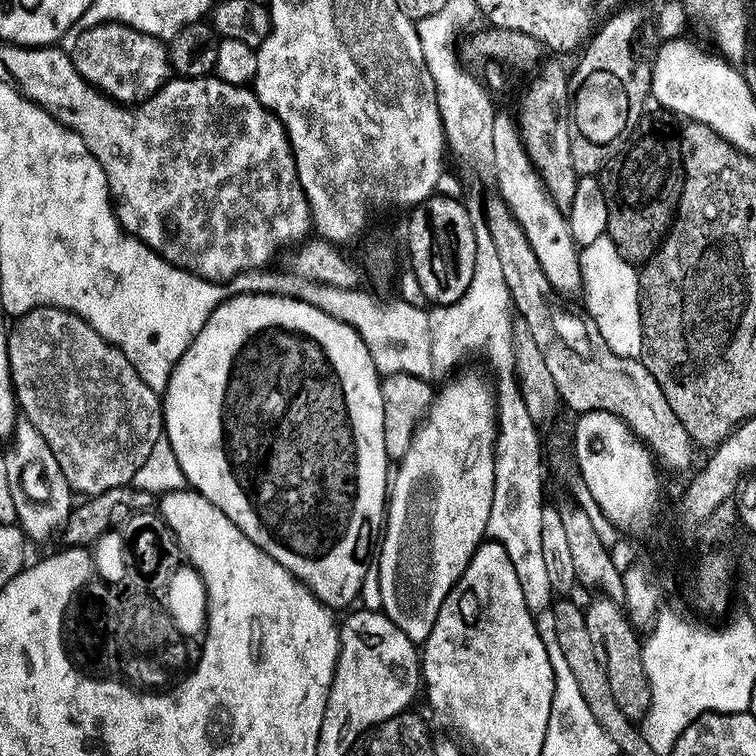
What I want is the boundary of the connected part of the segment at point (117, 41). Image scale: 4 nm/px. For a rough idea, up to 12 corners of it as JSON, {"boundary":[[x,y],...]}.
{"boundary":[[93,25],[70,55],[107,97],[140,104],[175,79],[159,40]]}

